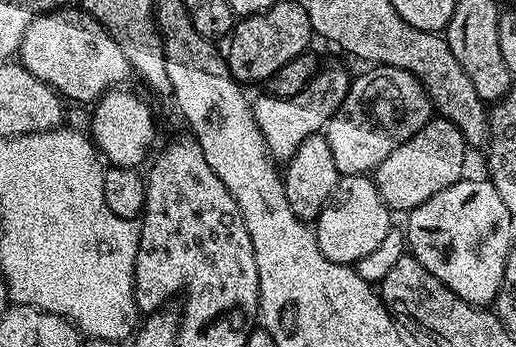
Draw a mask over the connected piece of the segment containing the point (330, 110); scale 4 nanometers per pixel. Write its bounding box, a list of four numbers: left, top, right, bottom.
[253,67,352,161]

